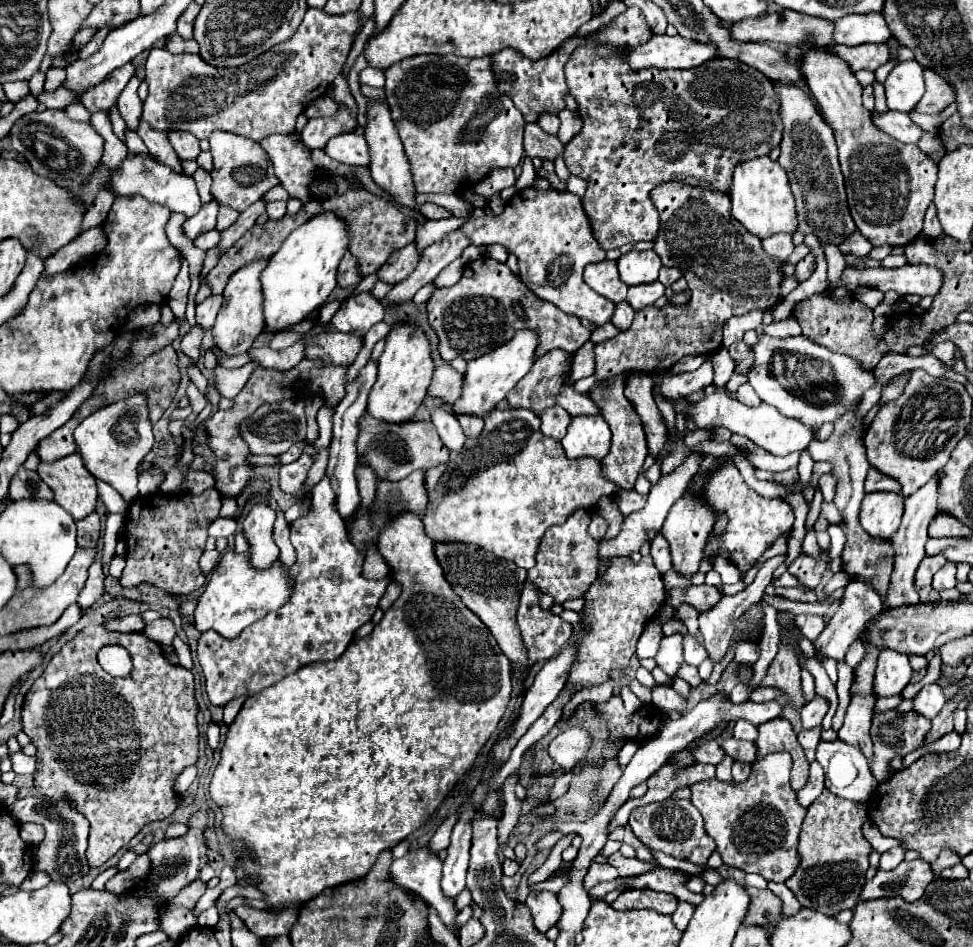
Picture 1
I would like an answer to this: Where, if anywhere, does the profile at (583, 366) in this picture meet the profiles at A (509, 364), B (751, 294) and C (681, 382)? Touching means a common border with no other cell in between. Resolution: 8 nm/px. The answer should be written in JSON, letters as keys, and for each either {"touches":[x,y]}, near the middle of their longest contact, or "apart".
{"A":"apart","B":{"touches":[594,358]},"C":"apart"}

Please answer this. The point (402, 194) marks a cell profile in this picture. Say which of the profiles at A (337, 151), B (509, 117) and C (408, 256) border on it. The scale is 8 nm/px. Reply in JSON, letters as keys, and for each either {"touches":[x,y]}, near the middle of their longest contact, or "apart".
{"A":{"touches":[368,148]},"B":{"touches":[401,144]},"C":"apart"}

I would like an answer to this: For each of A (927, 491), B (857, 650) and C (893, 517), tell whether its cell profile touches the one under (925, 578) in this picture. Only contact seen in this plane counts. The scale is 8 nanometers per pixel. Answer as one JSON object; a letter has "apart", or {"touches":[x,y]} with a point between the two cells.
{"A":{"touches":[914,572]},"B":"apart","C":"apart"}

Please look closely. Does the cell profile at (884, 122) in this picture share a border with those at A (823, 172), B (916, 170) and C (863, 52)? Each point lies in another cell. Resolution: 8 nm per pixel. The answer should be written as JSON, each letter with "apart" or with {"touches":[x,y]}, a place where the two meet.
{"A":"apart","B":{"touches":[888,134]},"C":"apart"}

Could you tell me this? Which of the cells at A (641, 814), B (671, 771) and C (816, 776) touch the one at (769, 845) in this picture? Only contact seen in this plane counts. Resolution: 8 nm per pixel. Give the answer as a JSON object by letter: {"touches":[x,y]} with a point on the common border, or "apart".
{"A":{"touches":[702,824]},"B":{"touches":[701,780]},"C":{"touches":[799,802]}}

